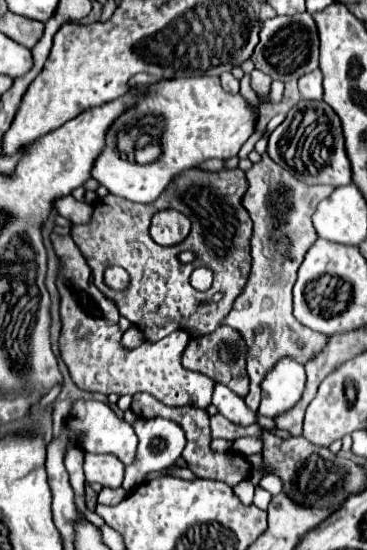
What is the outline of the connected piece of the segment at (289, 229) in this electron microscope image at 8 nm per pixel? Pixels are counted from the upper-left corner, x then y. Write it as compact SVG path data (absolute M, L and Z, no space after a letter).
M255 150L250 153L249 158L255 165L247 171L249 189L243 197L243 207L249 211L255 225L251 237L253 267L247 287L233 303L233 309L225 317L223 325L227 323L235 327L239 333L243 333L243 339L247 341L247 371L251 377L251 391L245 397L245 403L251 411L257 411L261 383L267 371L275 363L279 363L279 359L291 357L297 363L305 365L311 355L317 355L327 345L327 335L303 327L293 317L291 291L307 249L317 241L317 231L311 223L311 215L317 203L329 197L335 187L301 183L283 167L273 163L267 155L263 155L261 159Z

